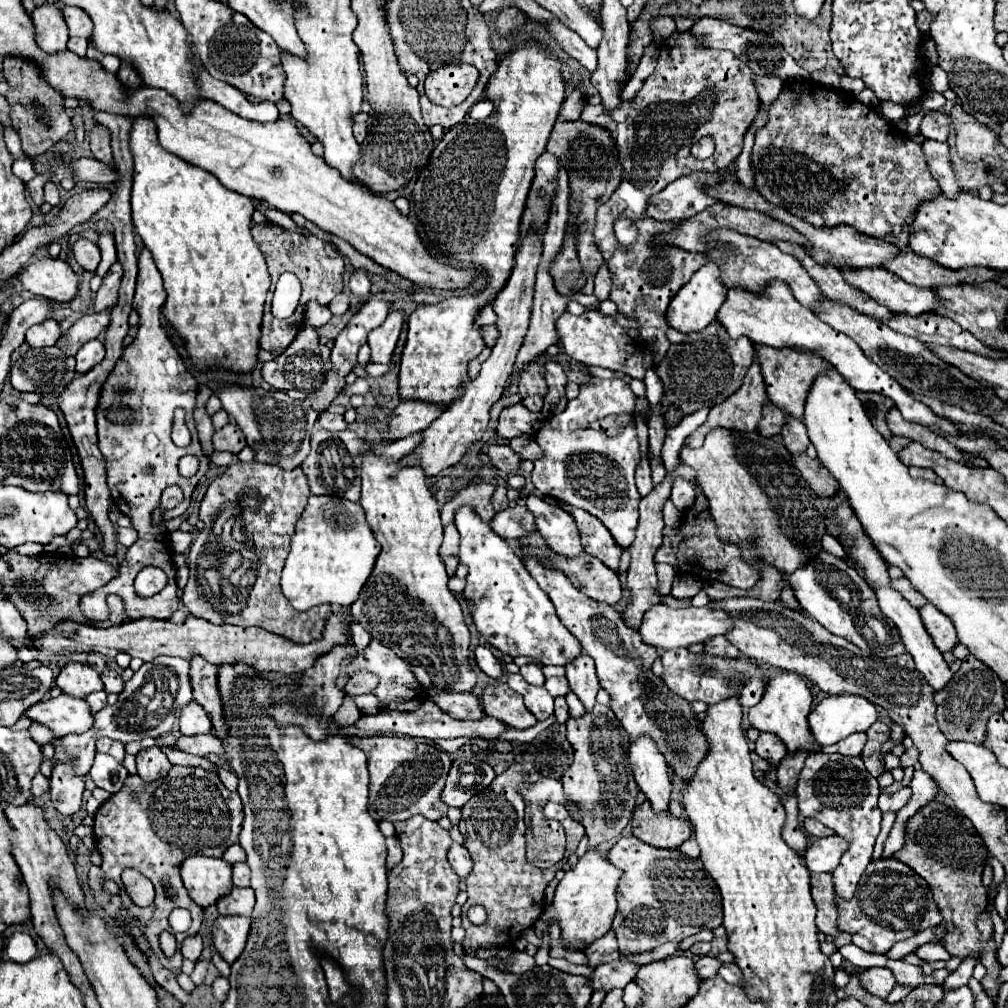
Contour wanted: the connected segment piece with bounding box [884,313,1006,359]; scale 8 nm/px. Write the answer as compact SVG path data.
M894 313L894 317L890 317L884 323L888 323L888 327L892 327L894 331L910 335L922 343L944 343L944 345L978 353L978 355L988 355L992 359L1006 357L1004 351L988 349L972 333L968 333L966 329L960 329L952 319L940 317L936 313L926 313L918 317L910 317L906 313Z

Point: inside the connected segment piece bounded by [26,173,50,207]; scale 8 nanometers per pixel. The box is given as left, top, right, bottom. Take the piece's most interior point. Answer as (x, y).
(36, 186)

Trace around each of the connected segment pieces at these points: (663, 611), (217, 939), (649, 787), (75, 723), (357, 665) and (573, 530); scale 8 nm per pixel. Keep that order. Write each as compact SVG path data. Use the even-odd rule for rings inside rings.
M654 605L644 613L642 625L638 629L642 641L652 647L664 647L664 649L678 649L688 647L692 643L704 643L710 637L724 635L732 627L732 619L728 613L720 609L708 609L708 607L686 607L686 609L672 609L666 605Z
M218 917L212 925L212 943L220 957L232 965L244 951L250 917Z
M642 737L632 743L630 765L640 791L652 805L652 811L668 811L672 781L668 765L664 763L664 757L660 757L660 751L656 751L656 745L650 737Z
M70 695L36 703L24 715L34 723L52 729L56 739L68 733L84 733L92 727L92 713L88 711L88 703Z
M372 639L364 651L356 653L356 657L348 665L348 677L352 677L356 671L362 669L378 677L378 685L372 691L372 695L378 697L380 711L416 711L428 699L428 689L420 685L410 665L402 661L396 653L392 653L386 645L382 645L378 639Z
M528 495L526 507L532 511L536 527L552 551L566 557L576 557L582 551L578 527L570 513L566 513L558 505L542 501L538 495Z

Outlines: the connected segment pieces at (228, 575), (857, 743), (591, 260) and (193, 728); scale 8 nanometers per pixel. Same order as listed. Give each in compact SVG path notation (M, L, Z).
M234 463L230 465L224 475L216 477L200 505L200 519L206 527L196 535L194 543L190 545L188 553L188 567L190 579L184 589L182 601L188 611L196 617L204 617L214 625L258 625L282 637L288 637L296 643L306 643L310 639L320 639L322 627L326 623L328 613L332 611L330 605L314 607L306 613L296 613L288 599L282 595L280 589L280 573L290 551L290 537L294 535L296 521L300 519L306 501L310 497L308 483L300 467L294 471L280 471L278 467L264 465L264 463Z
M854 733L840 743L834 743L830 747L822 747L824 753L840 753L840 755L860 755L866 745L866 733Z
M556 119L554 129L550 133L550 141L546 151L554 153L566 167L570 175L570 187L572 187L572 199L570 199L570 211L576 213L576 223L570 219L570 227L576 227L578 231L578 257L584 269L584 275L588 277L586 285L582 287L582 293L590 295L594 289L594 275L598 267L602 265L602 253L598 245L594 243L594 225L596 225L596 211L598 207L610 199L610 195L616 191L620 179L622 179L622 167L620 159L616 155L616 145L612 135L608 135L608 129L602 129L598 125L590 125L584 121L564 121Z
M196 701L188 703L188 707L184 707L184 711L180 711L178 719L180 719L182 735L200 735L200 733L212 731L210 717L206 715L206 711Z

